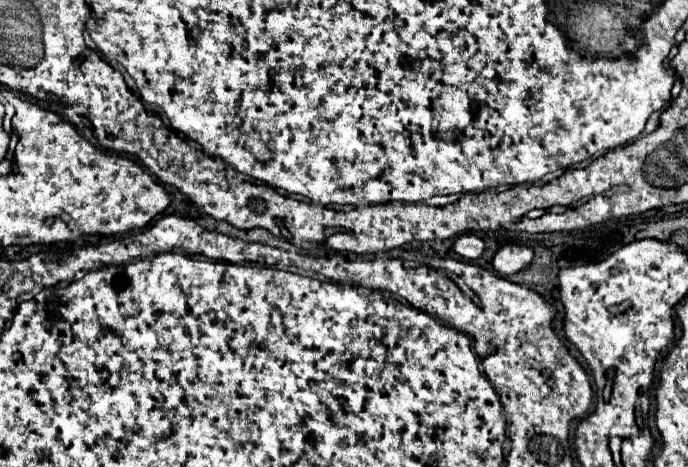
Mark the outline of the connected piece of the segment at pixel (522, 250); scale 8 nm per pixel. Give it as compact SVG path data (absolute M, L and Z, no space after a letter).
M503 245L493 257L493 269L501 275L519 273L533 259L533 251L525 245Z

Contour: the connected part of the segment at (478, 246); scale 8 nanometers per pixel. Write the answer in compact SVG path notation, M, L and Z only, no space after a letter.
M467 233L467 235L461 235L455 239L453 243L453 251L465 259L479 259L481 253L485 249L485 243L481 237L473 235L473 233Z

